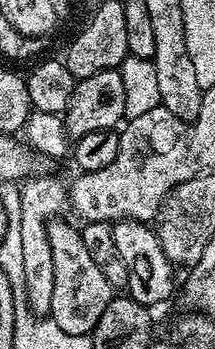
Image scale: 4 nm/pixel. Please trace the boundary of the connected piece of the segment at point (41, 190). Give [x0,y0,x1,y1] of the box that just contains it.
[20,173,68,316]

